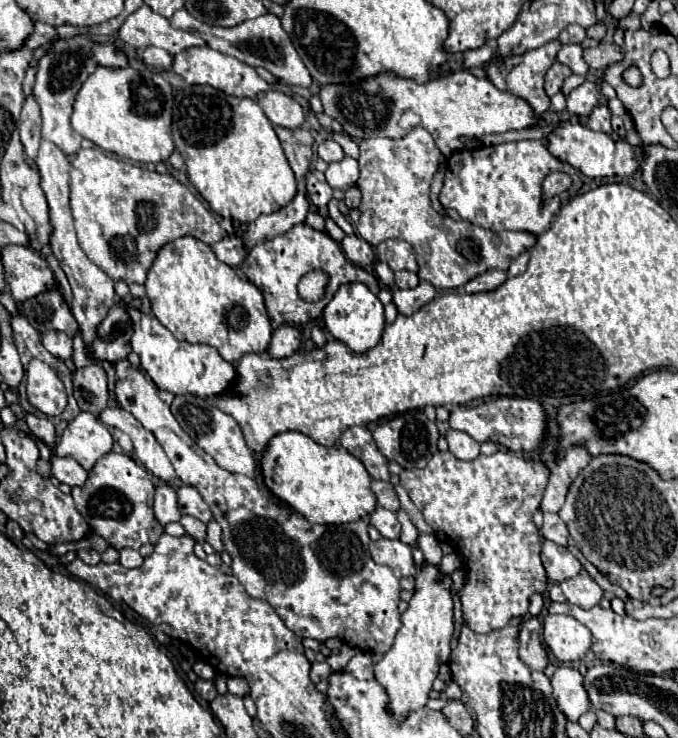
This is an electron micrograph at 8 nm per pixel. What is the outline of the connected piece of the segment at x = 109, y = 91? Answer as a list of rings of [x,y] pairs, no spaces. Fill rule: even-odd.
[[[102,67],[84,81],[74,99],[72,129],[84,139],[90,139],[100,149],[116,153],[124,159],[140,163],[160,163],[168,161],[174,151],[172,143],[172,85],[160,75],[148,69],[136,71],[132,67]],[[148,83],[148,99],[136,97],[136,87]]]

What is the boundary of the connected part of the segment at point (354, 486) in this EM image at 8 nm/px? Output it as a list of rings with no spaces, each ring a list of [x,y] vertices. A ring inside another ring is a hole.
[[[298,431],[274,435],[262,451],[260,471],[264,485],[310,523],[342,525],[358,519],[368,519],[376,509],[376,497],[370,489],[370,475],[362,461],[350,455],[344,447],[324,447]]]

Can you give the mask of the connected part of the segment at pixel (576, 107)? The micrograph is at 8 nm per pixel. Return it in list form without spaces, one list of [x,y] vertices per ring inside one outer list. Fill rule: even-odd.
[[[584,81],[580,87],[576,87],[568,97],[568,113],[574,117],[588,117],[592,109],[600,103],[600,91],[594,83]]]

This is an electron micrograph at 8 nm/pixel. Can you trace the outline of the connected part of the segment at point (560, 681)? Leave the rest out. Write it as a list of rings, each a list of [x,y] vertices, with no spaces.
[[[560,665],[556,669],[552,677],[552,689],[558,709],[564,713],[568,721],[578,721],[578,717],[592,707],[582,687],[582,675],[572,667]]]

